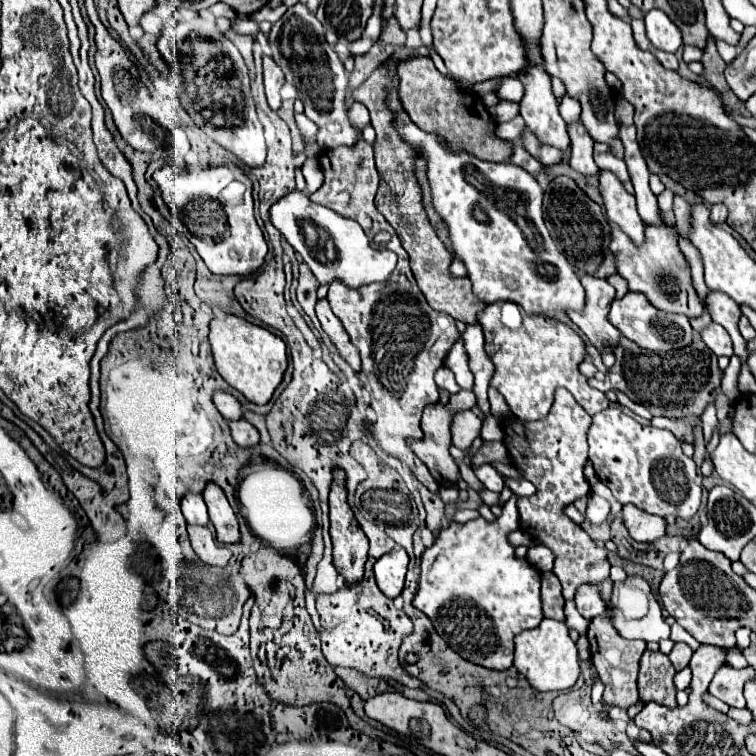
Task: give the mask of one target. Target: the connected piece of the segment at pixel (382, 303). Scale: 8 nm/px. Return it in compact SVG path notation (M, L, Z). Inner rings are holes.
M395 232L389 248L397 254L397 258L401 258L397 270L391 274L389 280L361 286L359 290L347 290L345 286L339 286L339 282L335 282L335 286L329 286L327 300L335 316L349 332L351 342L361 352L363 370L359 372L359 378L363 382L363 388L369 392L371 408L377 414L377 422L371 424L371 432L375 434L381 448L387 454L405 462L429 492L439 492L439 486L429 474L427 466L419 458L415 464L415 454L407 446L407 438L423 436L421 412L427 404L433 404L439 398L433 374L437 372L437 368L443 366L449 348L453 348L453 344L459 340L459 330L451 316L441 314L427 304L415 278L411 276L407 262L409 254L403 250ZM341 288L343 312L339 312Z

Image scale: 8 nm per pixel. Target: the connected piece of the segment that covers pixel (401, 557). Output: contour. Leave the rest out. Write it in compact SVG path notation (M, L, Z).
M395 548L395 550L383 554L375 562L375 568L373 568L375 580L377 580L377 586L381 588L381 592L387 598L397 598L401 594L407 564L409 564L409 556L403 548Z

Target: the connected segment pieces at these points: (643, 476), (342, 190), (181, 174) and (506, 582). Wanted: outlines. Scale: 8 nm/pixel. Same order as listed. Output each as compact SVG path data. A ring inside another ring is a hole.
M607 408L593 416L593 422L587 432L587 442L589 442L589 460L593 462L599 480L609 486L609 490L621 504L633 504L639 510L645 510L661 518L669 514L677 518L691 518L697 512L701 504L701 484L697 476L697 466L691 458L683 454L681 444L671 432L653 428L649 424L639 424L635 418L623 414L621 410Z
M359 142L359 146L355 146L355 150L347 148L347 146L339 146L339 148L331 148L331 150L323 150L319 154L319 164L323 168L325 174L325 182L323 186L311 194L311 202L315 204L323 204L331 210L335 210L337 214L345 216L345 218L353 218L361 224L361 228L365 230L365 234L373 240L373 236L379 230L387 230L393 232L389 222L383 218L383 214L375 208L375 192L379 186L379 174L373 162L373 148L365 142Z
M167 164L153 174L153 180L161 188L163 198L171 208L171 212L187 228L185 236L195 246L195 250L199 252L199 256L213 274L245 276L263 264L267 256L267 242L253 216L251 180L245 176L241 168L217 166L217 168L187 172L187 170L179 170L175 164ZM233 180L243 182L247 190L245 190L245 200L241 204L229 206L221 200L221 190Z
M511 496L511 500L505 504L503 514L487 522L485 518L469 520L467 524L451 522L447 528L443 528L431 548L427 548L421 554L421 580L419 580L419 592L413 600L413 606L421 612L425 612L439 636L465 660L491 668L491 670L507 670L513 666L513 638L523 632L539 626L543 620L541 612L541 572L533 568L525 558L515 556L515 546L509 542L509 534L519 528L519 512L515 506L517 496Z

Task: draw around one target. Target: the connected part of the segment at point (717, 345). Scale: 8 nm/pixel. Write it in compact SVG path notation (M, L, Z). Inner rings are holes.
M711 322L709 326L705 326L701 330L701 338L717 356L731 356L733 354L731 336L727 334L727 330L721 324Z

